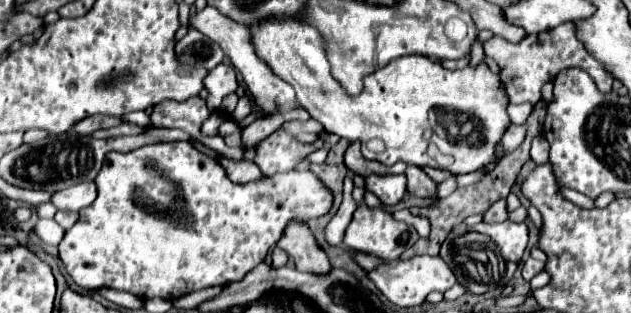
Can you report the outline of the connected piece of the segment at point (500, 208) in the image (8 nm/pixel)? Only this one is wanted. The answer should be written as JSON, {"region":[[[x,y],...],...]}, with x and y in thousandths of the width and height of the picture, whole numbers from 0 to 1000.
{"region":[[[791,636],[788,649],[781,649],[778,661],[775,661],[775,674],[765,687],[765,700],[772,706],[772,712],[794,712],[794,706],[800,706],[807,693],[807,681],[803,681],[803,642],[800,636]]]}

